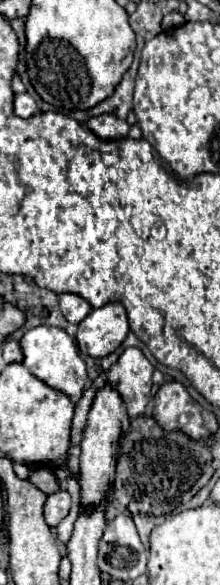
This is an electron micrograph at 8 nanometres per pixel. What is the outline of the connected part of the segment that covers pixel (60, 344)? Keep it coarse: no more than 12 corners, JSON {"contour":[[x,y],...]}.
{"contour":[[38,325],[20,339],[22,363],[74,403],[86,363],[64,329]]}

